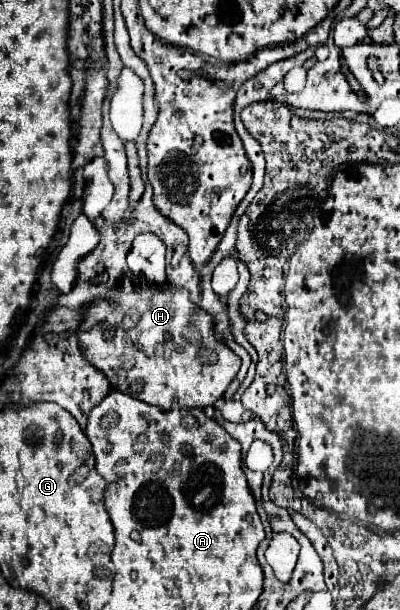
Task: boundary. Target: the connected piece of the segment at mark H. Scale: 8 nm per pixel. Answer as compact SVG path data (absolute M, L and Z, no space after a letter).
M134 283L130 291L124 291L124 287L112 289L110 301L98 301L86 309L86 319L78 327L78 337L86 359L90 359L92 365L96 365L98 371L108 377L114 389L160 409L170 409L172 403L198 409L214 405L240 369L240 357L220 343L218 335L214 333L212 315L198 309L186 291L174 289L172 285L156 289Z

